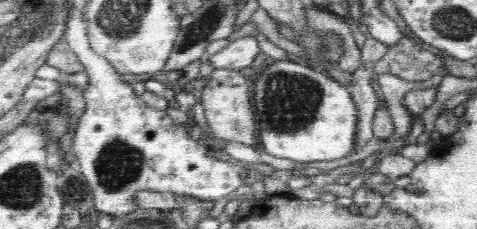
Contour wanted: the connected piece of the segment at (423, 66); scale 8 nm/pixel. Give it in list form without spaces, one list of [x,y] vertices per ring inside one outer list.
[[[403,36],[376,64],[376,74],[392,73],[402,80],[420,82],[432,78],[442,70],[442,59],[438,55],[414,43],[412,39]]]

